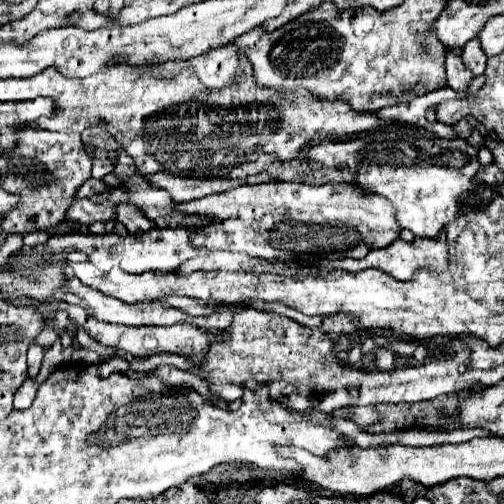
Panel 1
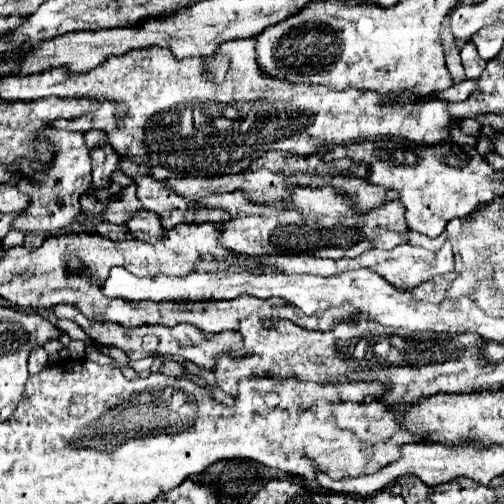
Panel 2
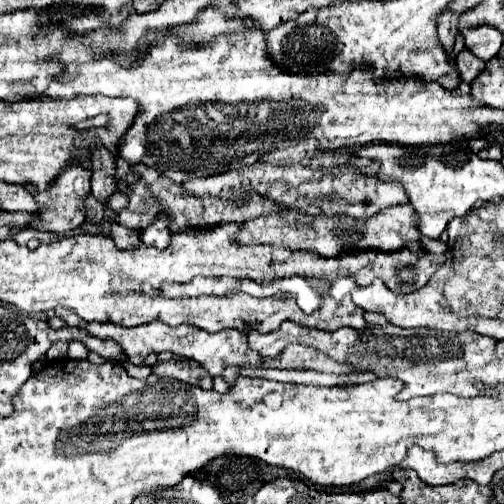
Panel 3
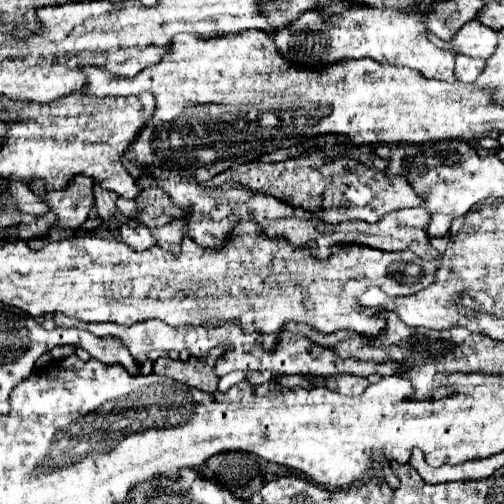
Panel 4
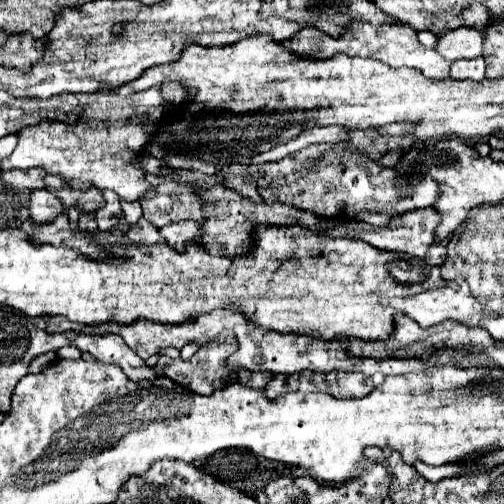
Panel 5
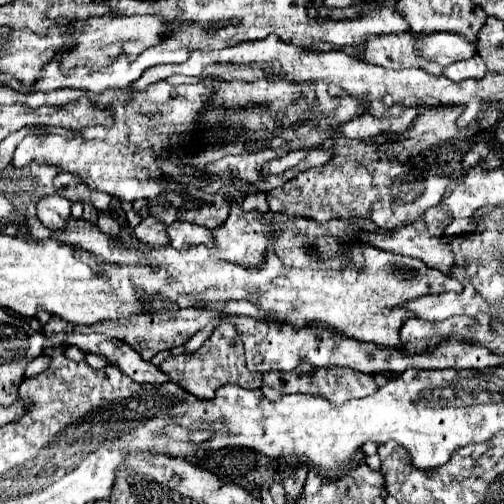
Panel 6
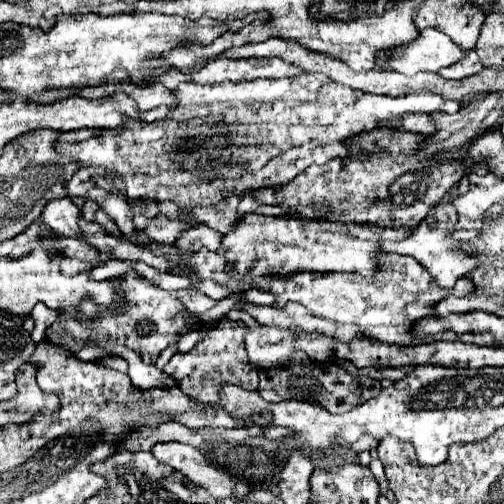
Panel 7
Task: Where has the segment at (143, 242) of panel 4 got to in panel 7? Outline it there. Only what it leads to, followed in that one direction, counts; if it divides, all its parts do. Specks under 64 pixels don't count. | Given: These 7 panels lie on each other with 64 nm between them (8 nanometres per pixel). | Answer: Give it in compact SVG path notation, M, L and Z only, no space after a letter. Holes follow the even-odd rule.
M158 214L154 216L148 226L142 230L152 242L158 242L158 244L174 244L176 236L180 230L188 228L188 226L194 226L196 222L188 222L188 220L168 220L164 214Z

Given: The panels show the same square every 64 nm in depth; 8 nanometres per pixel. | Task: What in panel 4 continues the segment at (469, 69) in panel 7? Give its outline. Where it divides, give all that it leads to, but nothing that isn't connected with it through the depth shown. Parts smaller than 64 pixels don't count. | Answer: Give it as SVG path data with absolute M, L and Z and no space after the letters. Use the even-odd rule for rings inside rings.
M464 54L456 56L456 76L460 82L474 82L476 76L484 70L486 62L480 58L470 58Z

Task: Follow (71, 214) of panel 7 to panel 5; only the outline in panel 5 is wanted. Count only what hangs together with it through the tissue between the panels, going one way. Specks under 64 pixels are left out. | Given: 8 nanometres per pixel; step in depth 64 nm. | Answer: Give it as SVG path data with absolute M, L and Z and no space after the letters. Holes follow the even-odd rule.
M38 188L28 194L28 212L30 218L34 218L34 222L50 222L60 212L64 212L64 208L58 198L54 198L44 188Z

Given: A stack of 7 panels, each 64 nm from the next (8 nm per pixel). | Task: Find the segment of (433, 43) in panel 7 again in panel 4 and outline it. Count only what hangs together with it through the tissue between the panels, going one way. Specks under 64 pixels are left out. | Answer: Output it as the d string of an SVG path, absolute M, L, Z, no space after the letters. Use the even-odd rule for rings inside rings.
M472 20L458 30L450 44L460 54L488 60L488 56L492 56L498 46L498 36L492 28L484 28L484 24L476 24L476 20Z

